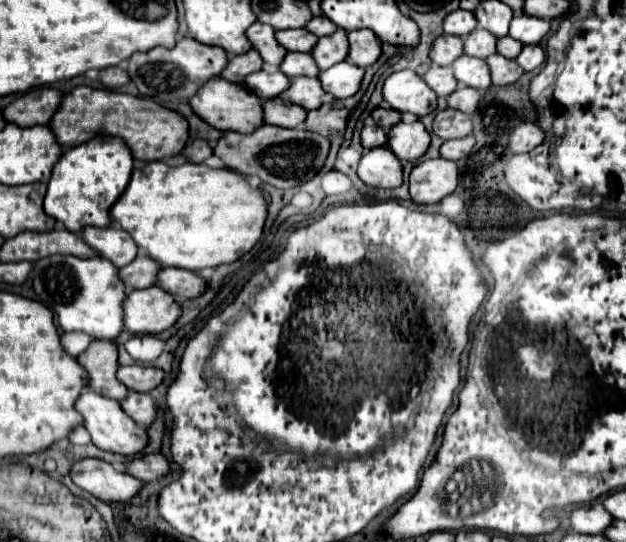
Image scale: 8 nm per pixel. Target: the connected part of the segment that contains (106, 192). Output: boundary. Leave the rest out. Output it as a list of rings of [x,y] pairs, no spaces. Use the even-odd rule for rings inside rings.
[[[96,136],[80,146],[68,148],[52,170],[48,192],[44,198],[44,210],[66,226],[66,230],[80,232],[84,226],[106,228],[110,218],[110,206],[120,198],[130,182],[134,158],[124,140],[114,136]]]

